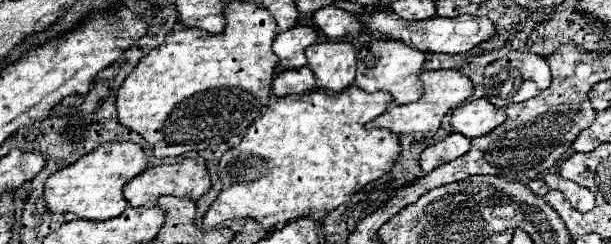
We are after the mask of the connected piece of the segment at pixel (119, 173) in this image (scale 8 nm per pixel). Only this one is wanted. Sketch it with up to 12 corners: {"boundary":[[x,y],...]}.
{"boundary":[[108,142],[46,180],[54,214],[120,216],[140,144]]}

